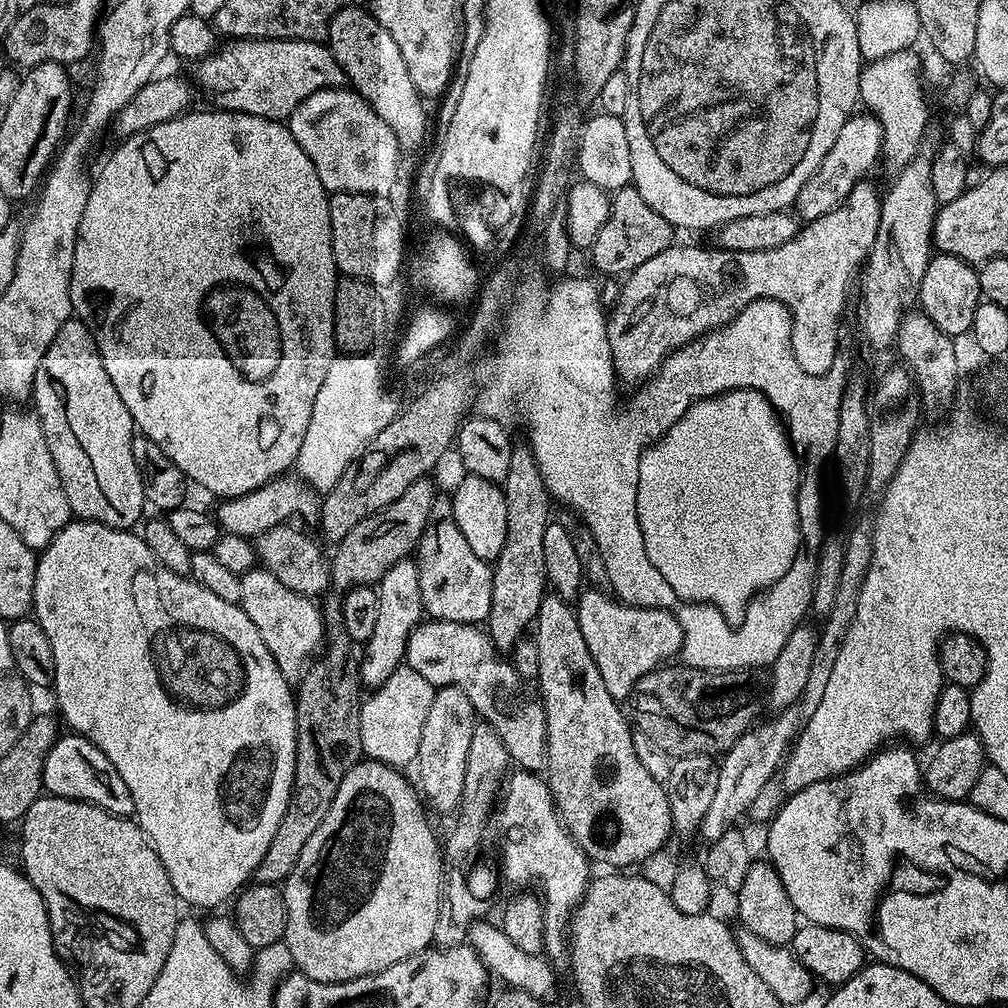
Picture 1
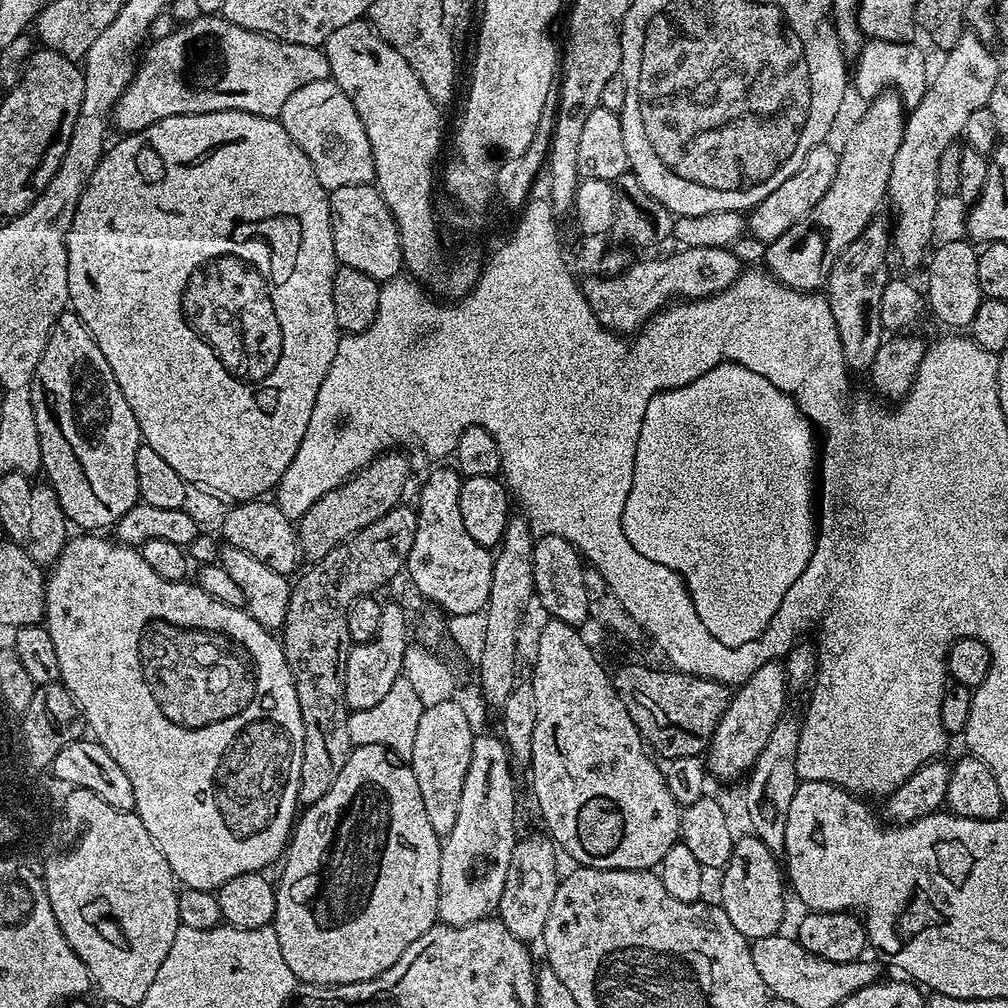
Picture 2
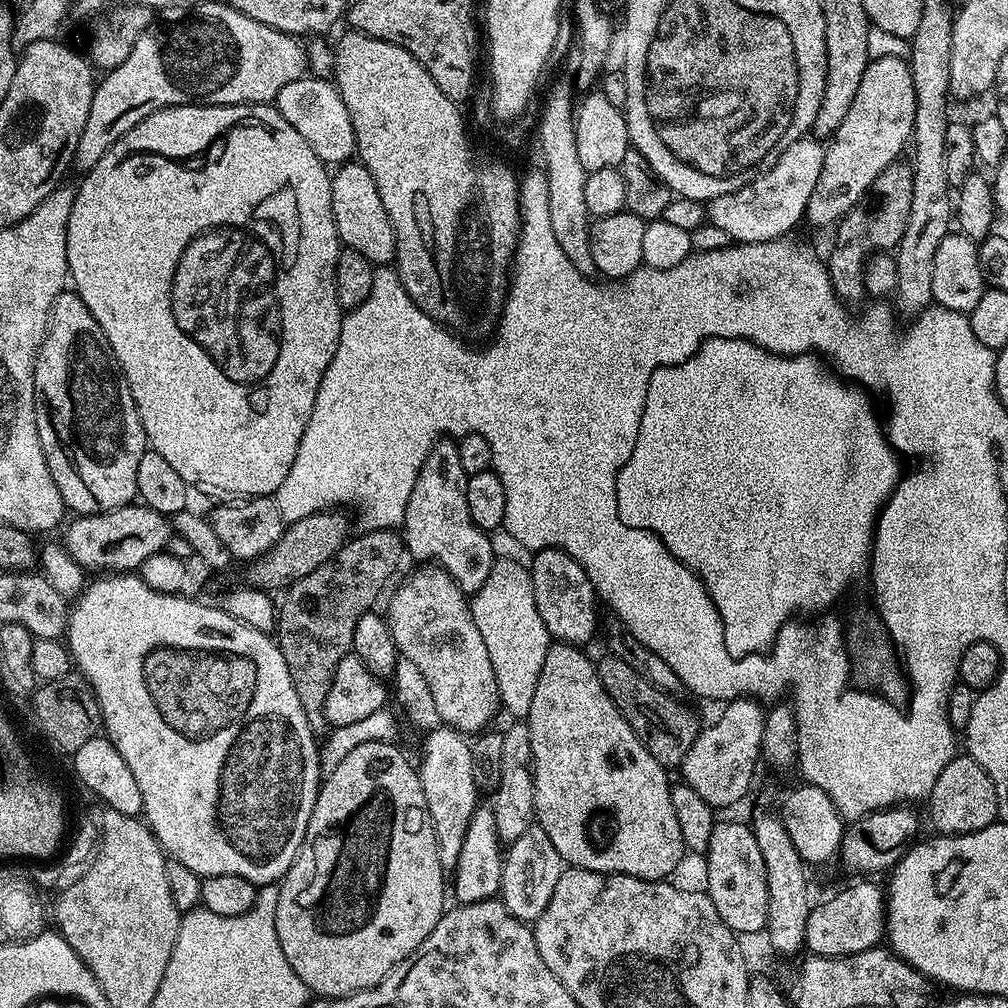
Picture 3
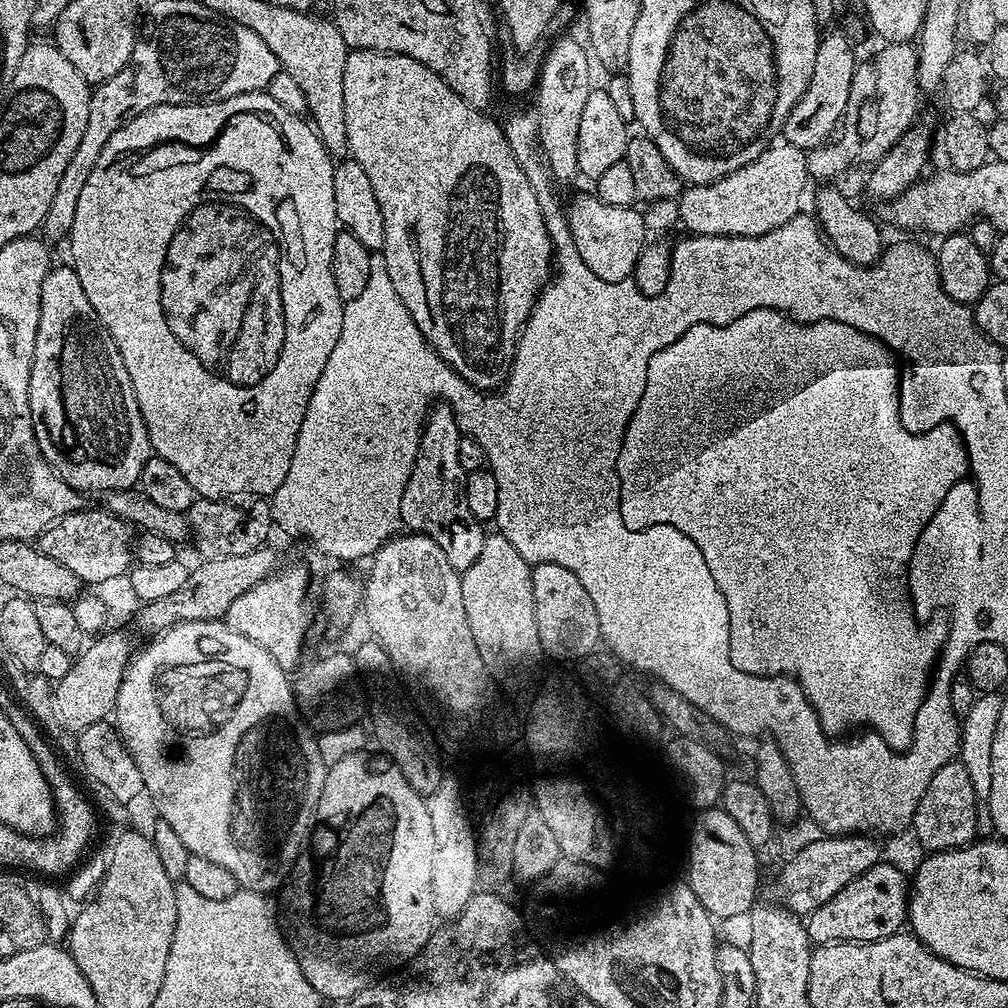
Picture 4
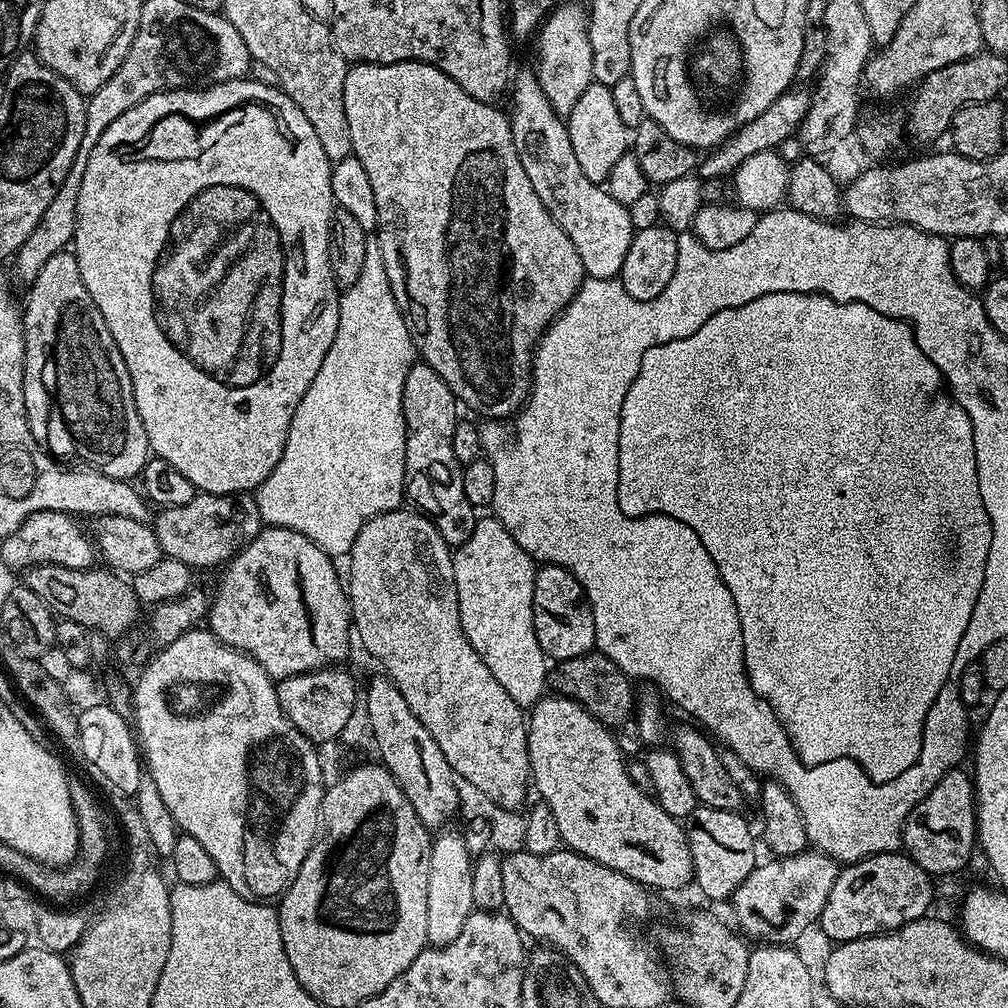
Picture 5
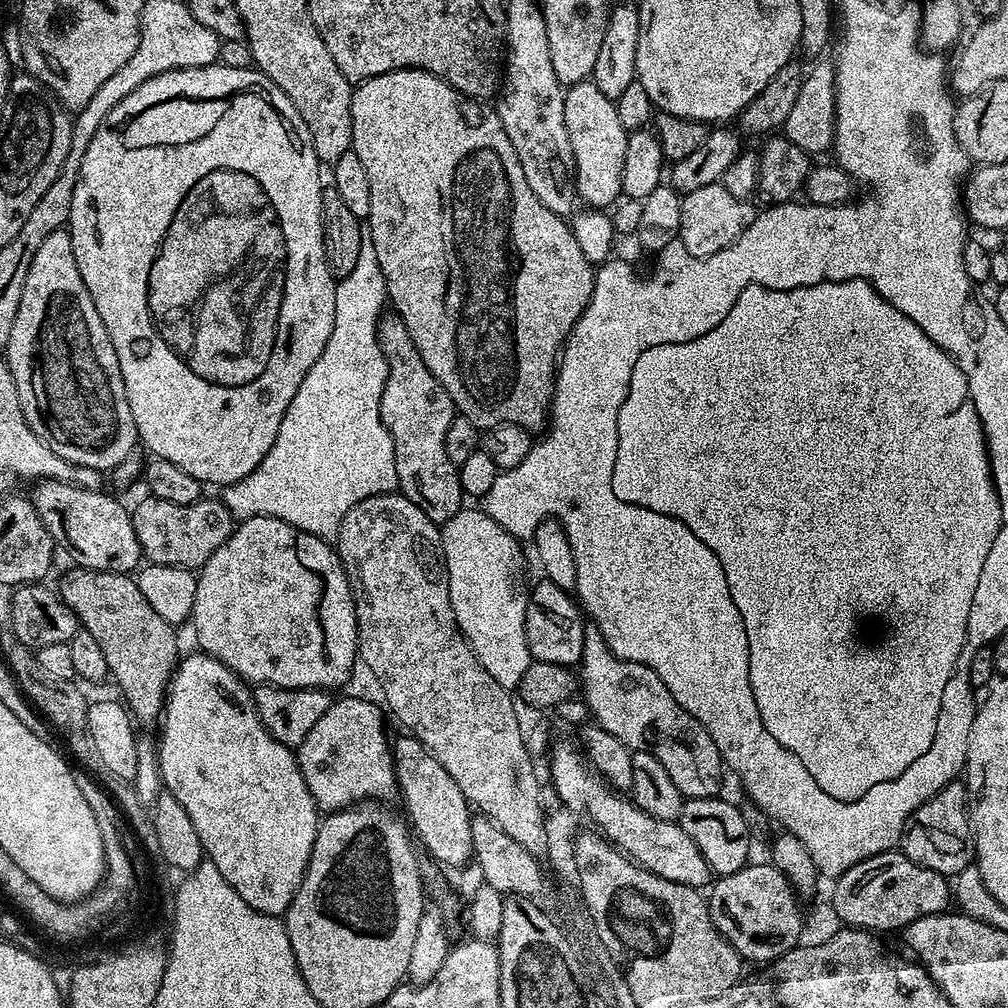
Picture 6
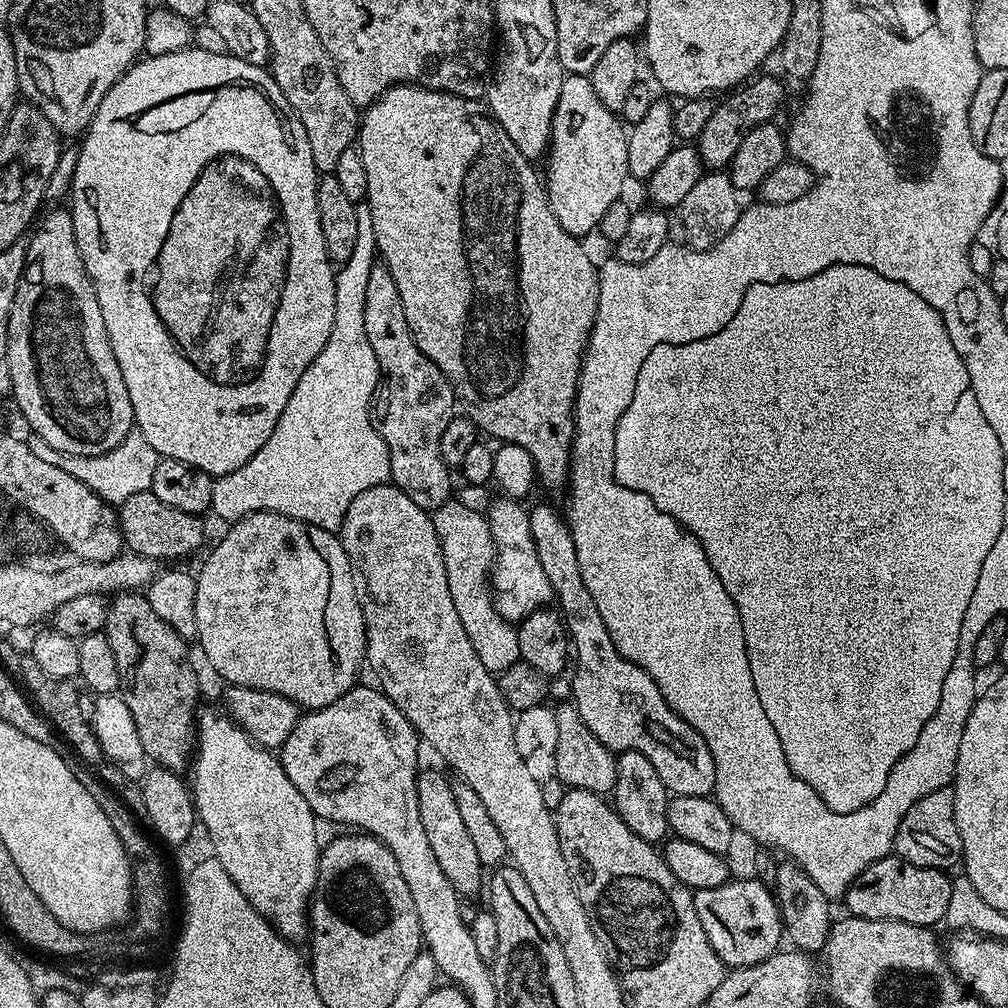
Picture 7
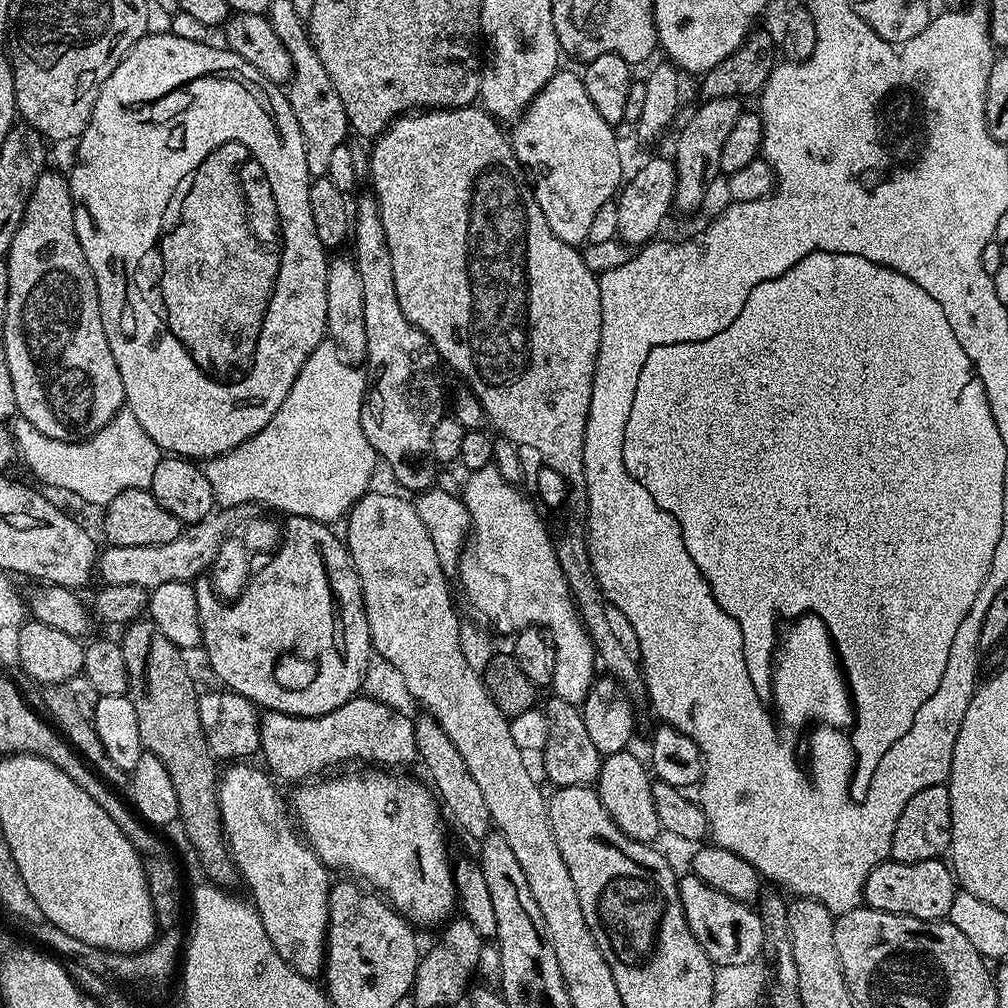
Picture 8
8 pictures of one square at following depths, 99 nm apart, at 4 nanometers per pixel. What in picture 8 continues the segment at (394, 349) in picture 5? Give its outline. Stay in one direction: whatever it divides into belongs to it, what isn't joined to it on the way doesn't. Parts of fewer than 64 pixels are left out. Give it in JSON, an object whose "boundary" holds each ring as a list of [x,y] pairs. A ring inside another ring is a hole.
{"boundary":[[[333,343],[319,344],[314,354],[306,358],[302,370],[298,370],[298,378],[294,378],[294,386],[290,386],[286,402],[278,406],[278,414],[274,414],[258,434],[234,450],[203,461],[202,467],[214,490],[216,504],[224,510],[243,509],[248,503],[269,504],[288,516],[309,516],[321,524],[341,521],[352,511],[352,505],[369,491],[370,481],[376,474],[378,457],[370,442],[366,442],[366,434],[362,430],[365,391],[365,373],[357,365],[340,360]]]}

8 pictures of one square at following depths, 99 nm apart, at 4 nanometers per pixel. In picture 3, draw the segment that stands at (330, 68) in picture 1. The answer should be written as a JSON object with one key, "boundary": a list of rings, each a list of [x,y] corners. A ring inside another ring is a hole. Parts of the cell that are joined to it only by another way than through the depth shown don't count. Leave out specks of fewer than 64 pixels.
{"boundary":[[[227,3],[203,5],[202,11],[199,7],[183,7],[183,8],[166,8],[159,17],[158,22],[153,23],[151,28],[147,28],[138,38],[138,42],[134,42],[134,50],[130,50],[130,54],[126,58],[126,62],[122,62],[122,66],[111,69],[107,73],[108,76],[104,81],[97,83],[92,90],[92,101],[90,102],[90,114],[86,118],[86,130],[82,130],[82,138],[78,138],[78,146],[74,157],[74,168],[77,173],[83,174],[96,165],[98,158],[102,158],[102,154],[106,154],[106,150],[110,150],[110,146],[114,146],[114,142],[118,142],[118,138],[122,138],[132,129],[138,122],[142,122],[150,114],[154,114],[160,108],[173,108],[179,104],[267,104],[275,101],[276,95],[282,89],[284,83],[290,80],[296,80],[303,77],[306,72],[306,56],[285,31],[279,30],[277,27],[260,23],[260,21],[242,14],[237,8],[228,7]]]}

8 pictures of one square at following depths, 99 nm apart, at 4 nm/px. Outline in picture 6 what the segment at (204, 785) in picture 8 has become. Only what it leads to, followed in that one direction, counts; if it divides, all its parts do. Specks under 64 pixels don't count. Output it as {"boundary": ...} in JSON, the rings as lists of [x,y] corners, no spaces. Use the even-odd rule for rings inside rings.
{"boundary":[[[76,566],[59,579],[59,599],[76,615],[80,628],[98,638],[111,679],[116,679],[119,695],[131,715],[139,723],[140,720],[144,724],[155,720],[157,723],[164,711],[172,675],[182,659],[180,644],[176,641],[177,629],[150,607],[131,575]]]}

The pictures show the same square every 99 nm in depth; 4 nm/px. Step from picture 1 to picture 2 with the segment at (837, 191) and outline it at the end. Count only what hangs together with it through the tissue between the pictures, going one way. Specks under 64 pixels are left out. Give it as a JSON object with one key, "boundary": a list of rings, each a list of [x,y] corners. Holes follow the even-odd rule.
{"boundary":[[[825,142],[810,149],[808,159],[798,170],[798,174],[786,178],[786,182],[782,182],[782,186],[778,186],[778,190],[774,190],[774,194],[770,194],[756,208],[751,209],[750,232],[753,232],[758,239],[764,240],[763,242],[777,240],[782,234],[786,234],[786,230],[790,230],[790,226],[794,226],[794,222],[798,222],[806,213],[814,210],[814,206],[818,206],[818,202],[822,202],[822,198],[826,194],[826,190],[830,190],[830,182],[834,182],[834,174],[838,170],[838,152],[835,147],[832,149],[830,145],[831,143]]]}

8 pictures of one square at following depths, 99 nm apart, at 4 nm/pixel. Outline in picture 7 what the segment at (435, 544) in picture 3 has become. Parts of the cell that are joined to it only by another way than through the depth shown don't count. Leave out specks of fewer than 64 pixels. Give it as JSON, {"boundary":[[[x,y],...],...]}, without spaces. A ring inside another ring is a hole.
{"boundary":[[[382,262],[373,263],[370,270],[364,325],[381,378],[370,409],[372,425],[374,430],[378,430],[382,442],[386,442],[386,450],[390,454],[391,483],[418,506],[435,510],[448,502],[454,492],[453,473],[442,462],[442,430],[446,430],[446,422],[457,415],[456,389],[446,374],[442,374],[442,370],[438,370],[438,366],[418,350],[402,310],[398,286],[394,286],[394,278]]]}

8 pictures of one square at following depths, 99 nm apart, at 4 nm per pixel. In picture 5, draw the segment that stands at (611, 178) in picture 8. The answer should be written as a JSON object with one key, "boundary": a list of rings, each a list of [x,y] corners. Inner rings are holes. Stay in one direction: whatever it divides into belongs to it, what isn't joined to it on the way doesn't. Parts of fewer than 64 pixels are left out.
{"boundary":[[[593,82],[582,90],[582,98],[574,102],[574,110],[566,118],[570,144],[574,155],[582,166],[582,172],[592,183],[603,185],[608,179],[610,170],[614,170],[614,162],[622,158],[630,148],[630,130],[622,126],[622,118],[618,118],[618,110],[614,107],[614,94],[605,84]]]}

